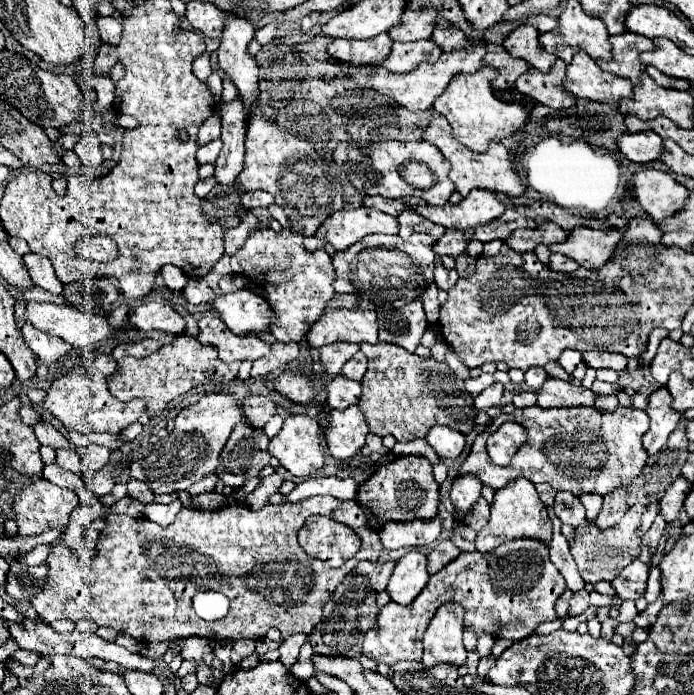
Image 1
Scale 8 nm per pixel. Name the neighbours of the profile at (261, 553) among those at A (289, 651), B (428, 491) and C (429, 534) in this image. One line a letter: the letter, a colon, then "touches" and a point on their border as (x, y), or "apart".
A: touches (296, 633)
B: touches (365, 516)
C: touches (380, 539)

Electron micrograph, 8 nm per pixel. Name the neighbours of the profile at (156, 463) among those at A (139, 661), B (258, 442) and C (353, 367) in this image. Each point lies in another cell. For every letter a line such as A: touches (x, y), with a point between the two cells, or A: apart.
A: apart
B: touches (225, 444)
C: apart

